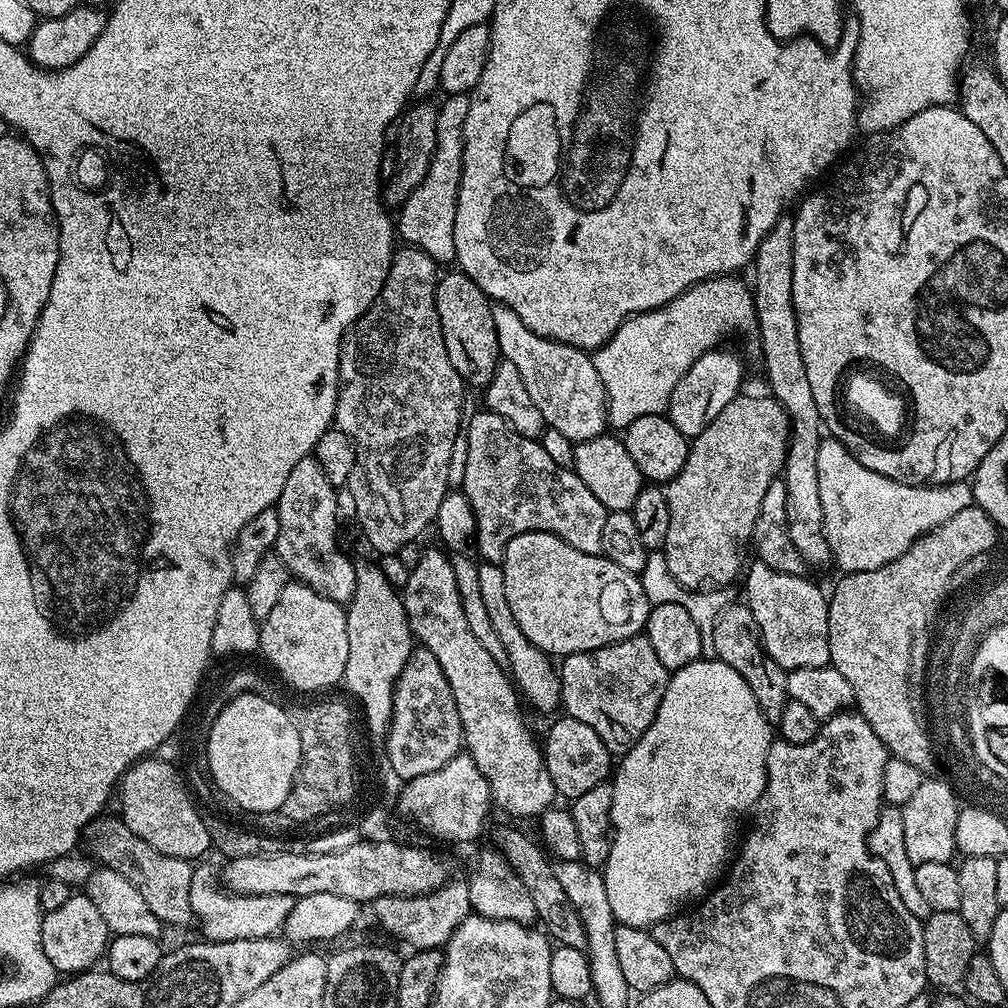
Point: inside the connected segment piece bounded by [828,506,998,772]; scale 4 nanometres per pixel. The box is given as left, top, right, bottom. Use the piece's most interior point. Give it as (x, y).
(875, 616)

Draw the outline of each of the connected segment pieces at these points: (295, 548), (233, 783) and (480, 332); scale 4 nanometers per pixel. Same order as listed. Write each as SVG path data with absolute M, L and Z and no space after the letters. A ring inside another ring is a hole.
M315 455L304 456L290 470L290 478L286 478L286 486L282 486L282 494L276 499L275 509L278 514L278 538L275 553L286 566L289 577L295 578L301 584L308 584L318 594L330 598L334 602L347 605L356 589L356 565L340 553L340 544L336 541L336 496L337 489L326 478L322 466L318 466Z
M242 693L225 703L216 715L213 726L208 730L206 741L206 759L208 772L212 780L237 804L248 812L279 813L291 792L296 771L299 768L300 742L298 730L294 728L287 710L276 700L267 701L264 696L254 693Z
M453 270L445 276L443 273L436 281L436 309L442 326L442 342L446 342L446 354L450 354L450 366L458 370L469 389L487 388L502 359L487 294L464 272Z

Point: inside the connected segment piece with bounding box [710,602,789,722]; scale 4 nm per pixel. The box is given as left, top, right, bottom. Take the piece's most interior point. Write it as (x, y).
(735, 637)

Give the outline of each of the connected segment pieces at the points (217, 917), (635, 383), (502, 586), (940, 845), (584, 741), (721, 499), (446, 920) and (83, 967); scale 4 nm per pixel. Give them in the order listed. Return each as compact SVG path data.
M200 862L192 869L190 906L195 923L204 931L203 939L211 942L238 942L277 935L283 929L294 903L286 894L238 894L221 887L222 880L210 865Z
M733 274L712 276L709 280L698 282L668 304L652 312L639 312L637 316L628 317L601 348L595 349L592 361L608 395L608 422L613 429L626 429L634 418L642 418L646 414L661 414L668 407L668 399L676 383L692 369L698 358L702 358L702 354L721 347L731 332L751 333L755 329L756 307L752 301L752 289L740 278Z
M481 563L478 570L478 582L482 589L482 599L486 605L486 611L490 614L490 622L508 651L507 665L510 667L511 677L518 687L519 695L526 701L527 707L529 704L530 707L537 708L540 712L552 712L555 708L559 709L561 707L560 677L557 669L548 653L543 652L538 646L534 646L530 642L530 638L526 638L526 634L522 634L522 630L518 630L518 622L514 622L514 614L510 611L510 602L506 599L506 578L503 567L500 564Z
M926 778L922 786L912 797L910 802L906 802L901 808L902 831L904 831L906 841L906 854L910 857L912 864L918 865L922 862L949 862L953 859L952 855L957 855L956 847L956 827L958 826L958 814L962 804L958 799L957 791L953 785L944 778Z
M567 714L561 717L561 720L556 720L549 726L548 737L542 740L542 751L550 782L554 782L561 797L568 796L567 799L573 801L586 794L586 790L591 790L609 779L614 756L608 751L602 738L598 738L598 734L590 730L590 726L586 726L586 722L578 722Z
M770 394L764 396L735 396L727 406L718 413L718 418L702 430L702 434L691 437L686 466L666 485L668 505L670 506L670 530L666 530L666 542L663 546L666 566L670 574L683 588L689 590L716 590L728 586L732 579L742 572L740 559L744 556L744 547L749 547L752 531L758 522L762 510L762 498L766 490L784 471L788 457L788 434L790 425L788 415Z
M449 879L447 884L428 892L425 896L383 896L371 901L370 908L376 920L396 940L409 944L409 949L443 949L448 939L462 926L464 919L472 912L467 883L463 879Z
M74 894L58 906L58 910L44 913L42 922L42 950L46 958L55 966L60 974L79 974L93 967L96 959L105 955L110 933L102 914L94 907L90 897Z

